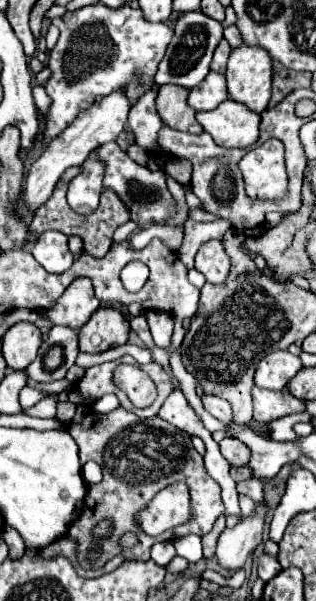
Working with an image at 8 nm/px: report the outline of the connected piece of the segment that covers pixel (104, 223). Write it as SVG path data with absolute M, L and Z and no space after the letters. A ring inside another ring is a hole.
M71 167L64 172L61 179L56 184L56 187L51 195L51 199L39 207L39 211L33 213L33 221L29 225L29 233L33 235L33 239L37 239L39 235L43 235L43 231L49 231L49 229L55 229L55 231L61 231L65 235L79 235L83 239L83 245L85 245L85 251L93 257L103 257L109 247L111 247L111 239L113 239L113 233L119 225L127 223L129 221L129 211L127 207L121 203L121 199L111 191L111 189L103 189L101 193L101 203L99 203L99 209L91 215L79 215L75 211L71 211L71 207L67 205L65 201L65 191L67 191L67 185L69 181L79 173L77 167Z

